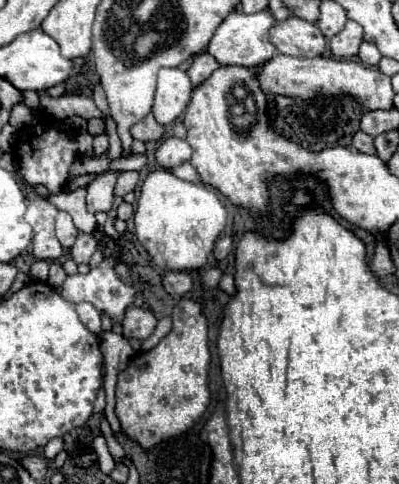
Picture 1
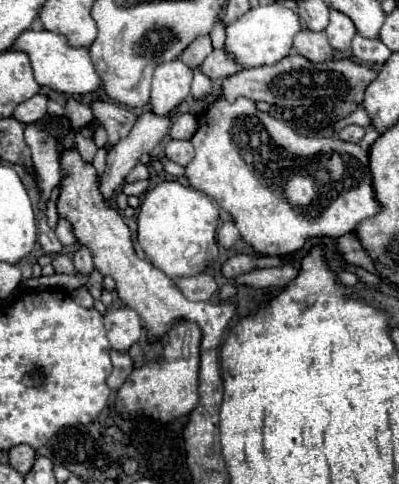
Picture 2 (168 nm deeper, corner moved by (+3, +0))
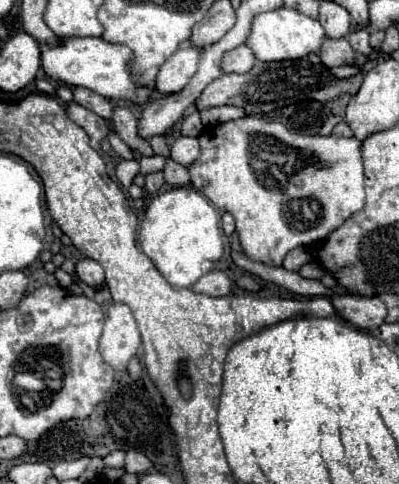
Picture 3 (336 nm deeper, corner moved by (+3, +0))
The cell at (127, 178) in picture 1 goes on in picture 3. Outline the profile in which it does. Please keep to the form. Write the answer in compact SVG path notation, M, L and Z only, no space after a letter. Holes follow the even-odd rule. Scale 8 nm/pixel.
M154 155L154 157L142 157L140 159L140 173L142 175L150 175L150 173L158 173L164 167L164 157Z

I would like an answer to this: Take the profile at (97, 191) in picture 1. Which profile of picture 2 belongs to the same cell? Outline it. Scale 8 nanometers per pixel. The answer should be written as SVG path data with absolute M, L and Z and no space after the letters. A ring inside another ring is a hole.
M144 111L136 119L130 135L120 139L110 149L106 169L102 175L102 187L100 187L106 199L110 199L114 189L120 183L124 183L126 175L134 169L140 155L150 153L164 139L164 135L170 131L170 123L172 123L172 115L160 117L154 111Z

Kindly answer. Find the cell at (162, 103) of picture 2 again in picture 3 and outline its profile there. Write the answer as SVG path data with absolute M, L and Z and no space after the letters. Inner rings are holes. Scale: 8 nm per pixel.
M196 47L178 49L160 67L156 77L156 91L162 95L172 95L182 91L198 69L198 57L200 57L200 49Z

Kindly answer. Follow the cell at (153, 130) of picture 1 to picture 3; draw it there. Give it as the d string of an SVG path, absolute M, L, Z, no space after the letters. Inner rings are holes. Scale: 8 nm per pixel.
M76 87L74 89L74 101L90 111L94 111L96 115L102 115L102 119L106 119L106 125L110 127L110 131L114 131L114 121L112 121L112 113L114 113L114 107L112 107L112 101L90 91L90 89L82 89L82 87Z

